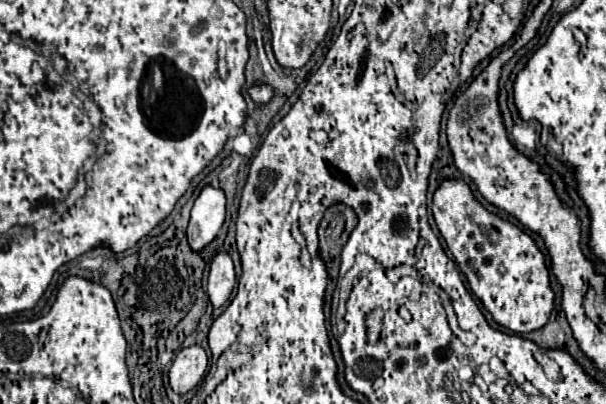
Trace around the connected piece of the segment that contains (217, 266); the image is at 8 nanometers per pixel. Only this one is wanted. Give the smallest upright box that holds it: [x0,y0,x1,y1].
[207,253,235,307]

